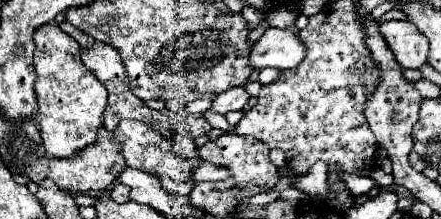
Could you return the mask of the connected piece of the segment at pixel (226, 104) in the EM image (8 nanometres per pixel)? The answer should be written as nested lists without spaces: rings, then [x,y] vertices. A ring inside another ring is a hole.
[[[229,88],[213,100],[211,110],[217,114],[227,114],[231,110],[243,110],[247,100],[249,100],[249,94],[245,92],[245,88]]]

